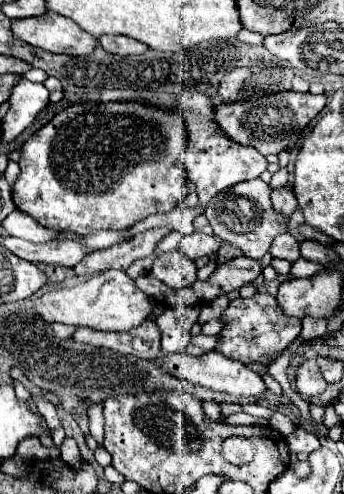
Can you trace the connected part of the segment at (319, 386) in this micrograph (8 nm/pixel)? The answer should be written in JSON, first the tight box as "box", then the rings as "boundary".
{"box":[296,359,328,397],"boundary":[[[308,359],[298,367],[298,371],[296,371],[296,389],[298,389],[300,395],[304,395],[304,397],[320,395],[320,393],[324,393],[326,385],[328,383],[322,377],[316,359]]]}

